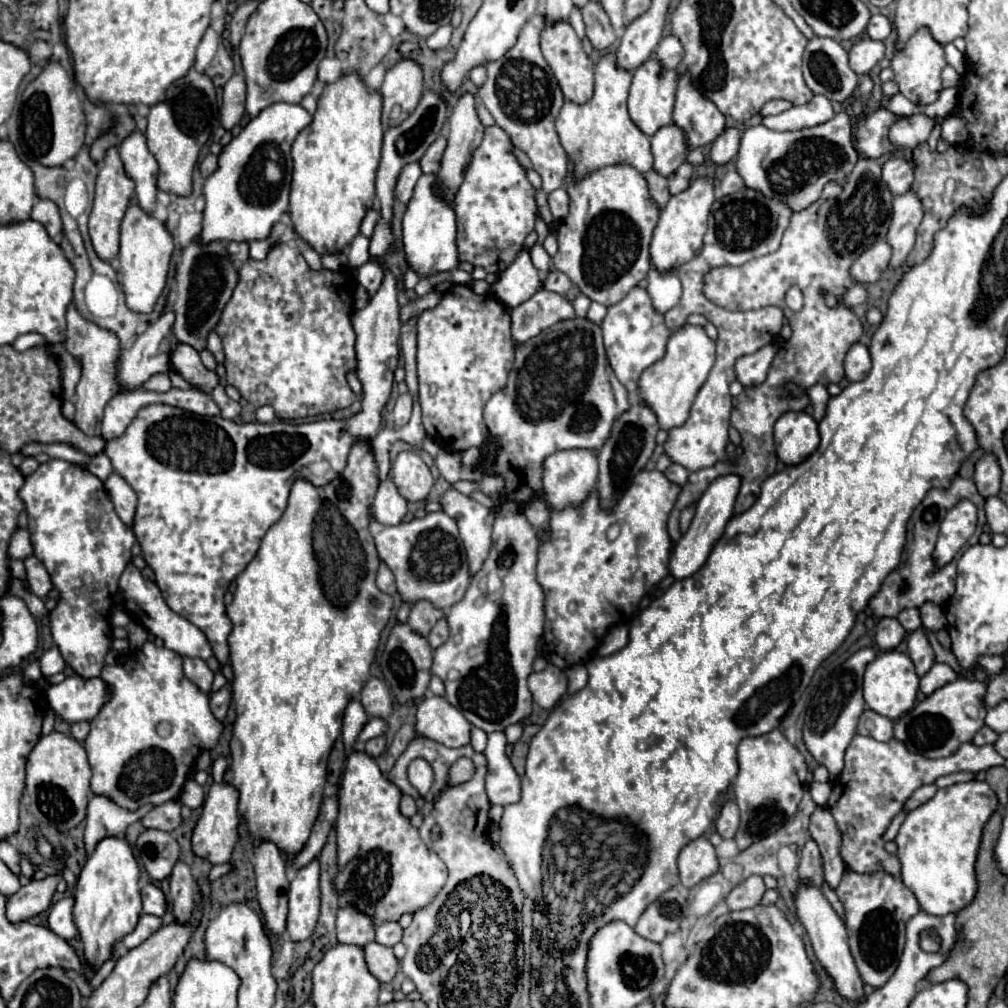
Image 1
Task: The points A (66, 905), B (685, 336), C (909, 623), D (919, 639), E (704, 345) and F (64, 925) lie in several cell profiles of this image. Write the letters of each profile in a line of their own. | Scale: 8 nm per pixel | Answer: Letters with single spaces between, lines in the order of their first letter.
A F
B E
C
D

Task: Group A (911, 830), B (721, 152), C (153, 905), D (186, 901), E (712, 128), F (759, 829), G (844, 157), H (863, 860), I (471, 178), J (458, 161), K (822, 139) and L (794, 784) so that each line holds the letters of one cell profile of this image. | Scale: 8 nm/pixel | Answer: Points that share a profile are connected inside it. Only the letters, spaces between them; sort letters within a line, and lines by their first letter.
A
B
C
D
E
F L
G K
H
I
J

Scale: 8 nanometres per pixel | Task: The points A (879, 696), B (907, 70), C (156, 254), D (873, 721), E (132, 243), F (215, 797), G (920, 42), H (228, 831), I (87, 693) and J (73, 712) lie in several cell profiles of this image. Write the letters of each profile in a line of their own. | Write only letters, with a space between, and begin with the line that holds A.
A
B G
C E
D
F H
I J

